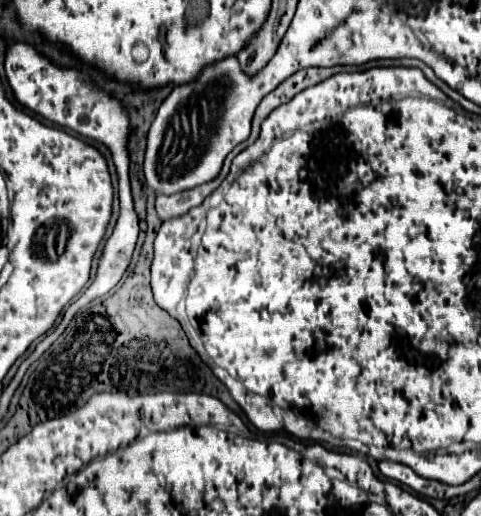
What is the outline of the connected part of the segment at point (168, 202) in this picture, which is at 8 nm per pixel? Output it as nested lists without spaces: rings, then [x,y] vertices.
[[[233,152],[227,160],[225,160],[225,166],[221,170],[221,174],[211,180],[211,182],[205,182],[205,184],[199,184],[195,188],[189,188],[189,190],[183,190],[179,194],[173,194],[173,196],[157,196],[157,202],[155,202],[155,208],[157,208],[157,214],[161,220],[169,220],[169,218],[175,218],[175,216],[183,216],[187,214],[191,208],[199,206],[205,196],[209,196],[221,182],[223,178],[227,176],[229,172],[229,160],[235,156],[237,152]]]

